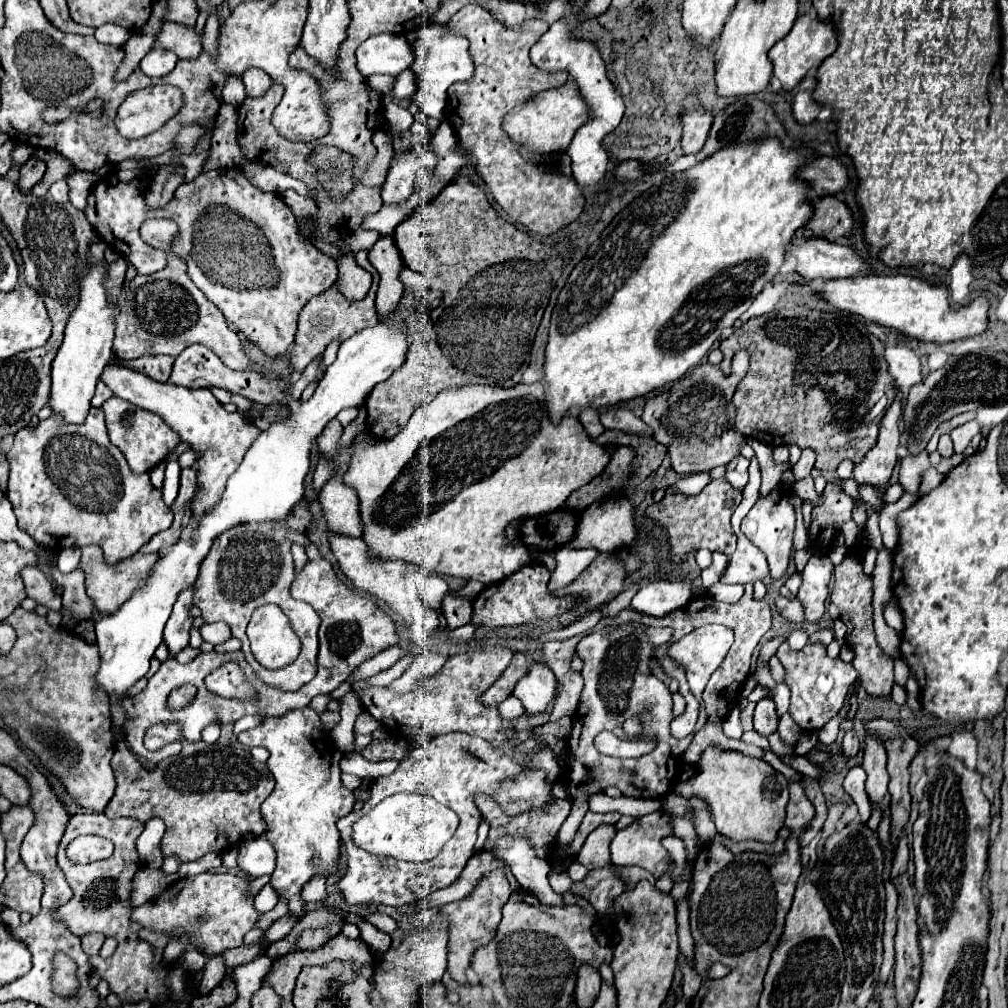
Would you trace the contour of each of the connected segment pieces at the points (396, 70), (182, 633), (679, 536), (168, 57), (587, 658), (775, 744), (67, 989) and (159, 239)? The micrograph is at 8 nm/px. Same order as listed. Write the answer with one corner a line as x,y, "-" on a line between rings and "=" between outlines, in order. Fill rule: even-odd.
372,35
356,49
358,69
362,75
387,74
396,77
414,61
411,45
404,35
=
194,583
192,587
184,589
178,593
178,599
174,603
174,611
166,623
166,629
164,629
164,641
170,649
170,657
174,657
182,647
188,645
188,639
190,639
190,629
192,629
192,605
194,605
=
716,479
716,481
710,481
694,497
668,491
660,503
652,503
648,507
646,515
656,519
660,525
668,529
668,541
672,545
670,557
674,561
682,561
688,551
696,551
702,547
710,551
720,551
724,555
732,555
736,547
736,535
730,527
730,517
734,509
740,505
740,501
742,501
742,491
734,491
734,487
728,481
=
152,49
146,53
146,57
140,61
140,67
150,77
162,77
172,71
172,67
178,63
178,57
172,51
166,49
=
624,623
612,631
602,629
580,639
576,653
584,659
584,671
582,671
584,691
576,711
578,725
572,737
568,739
568,751
570,751
568,799
572,803
572,811
558,833
558,841
568,843
574,837
582,817
588,811
586,797
592,793
602,793
608,785
616,785
628,797
644,797
644,799
660,799
672,789
678,775
678,763
682,759
682,753
690,745
694,733
684,739
676,739
670,735
670,721
674,717
670,691
658,677
652,675
648,667
654,649
662,643
668,643
670,639
672,639
672,627
658,629
642,623
-
630,715
642,717
644,737
656,737
654,751
638,759
616,759
598,753
594,747
594,737
604,729
622,737
622,723
-
582,769
588,771
588,783
582,783
=
772,733
772,735
768,737
768,741
770,741
770,749
772,749
776,755
790,755
790,753
794,753
794,745
784,743
778,733
=
56,955
54,959
54,991
58,995
72,995
78,987
74,969
68,969
68,957
66,955
=
146,219
142,223
142,239
152,247
168,249
172,237
178,233
178,225
170,219

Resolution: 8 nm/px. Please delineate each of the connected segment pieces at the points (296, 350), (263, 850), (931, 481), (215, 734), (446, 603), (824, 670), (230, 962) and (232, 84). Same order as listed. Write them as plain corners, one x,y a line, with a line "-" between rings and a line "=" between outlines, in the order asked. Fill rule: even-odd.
366,250
356,253
356,263
358,263
358,267
366,269
372,275
372,287
370,287
368,295
362,301
350,301
350,299
346,299
338,291
338,285
332,285
328,291
312,297
306,303
306,307
302,309
300,319
298,319
298,333
296,333
296,341
294,341
292,353
290,353
290,367
292,367
292,371
296,371
296,373
304,371
304,367
316,355
320,355
332,339
344,341
344,339
352,337
356,331
362,331
364,327
372,327
372,325
378,323
378,315
376,315
375,308
376,289
378,289
378,271
370,265
368,251
=
266,835
246,839
240,843
238,867
248,873
248,877
262,877
270,875
276,867
276,851
266,839
=
924,473
924,475
922,475
920,495
926,495
928,491
936,489
936,487
942,483
942,479
944,479
944,475
940,475
940,473
=
213,723
202,731
202,740
210,745
214,744
220,737
220,724
=
448,591
442,599
442,613
446,617
446,623
450,629
462,627
472,621
472,597
470,595
460,595
454,591
=
784,641
778,647
776,655
784,667
784,683
792,691
792,697
790,697
792,719
802,731
808,731
808,733
820,731
826,725
826,721
840,711
848,695
848,689
856,681
856,671
852,663
844,663
840,657
836,659
828,657
826,647
822,643
806,643
804,649
792,651
=
240,945
240,947
236,947
236,949
230,949
230,951
224,953
226,969
234,969
234,967
238,967
238,965
244,965
244,963
252,961
254,955
260,955
262,951
264,951
264,949
258,947
258,945
252,945
252,947
=
230,79
224,87
224,101
228,101
230,105
234,107
240,107
242,101
246,99
246,93
244,93
244,83
240,79

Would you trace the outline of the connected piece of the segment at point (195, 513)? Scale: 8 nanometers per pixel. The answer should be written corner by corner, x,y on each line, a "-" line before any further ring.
112,363
106,365
106,371
100,375
100,379
112,389
116,397
126,399
138,405
140,409
160,415
166,421
166,425
178,433
180,441
190,445
190,451
198,455
194,463
194,469
198,475
198,491
194,493
194,499
190,505
192,521
198,525
198,519
202,519
206,511
218,505
218,499
222,497
222,491
226,489
228,477
240,467
246,451
250,449
250,445
254,443
254,439
258,439
262,431
252,421
246,421
238,411
234,413
224,411
210,389
186,389
170,381
160,383
140,371
116,367

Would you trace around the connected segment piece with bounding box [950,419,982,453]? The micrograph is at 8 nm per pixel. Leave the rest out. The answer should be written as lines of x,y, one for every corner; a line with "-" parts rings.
974,419
974,421
968,421
968,423
964,423
964,425
960,425
960,427
956,427
950,435
952,435
952,441
954,441
954,451
956,453
962,453
964,449
966,449
966,445
970,443
970,439
974,437
974,435
978,435
982,431
982,427
980,427
980,423

